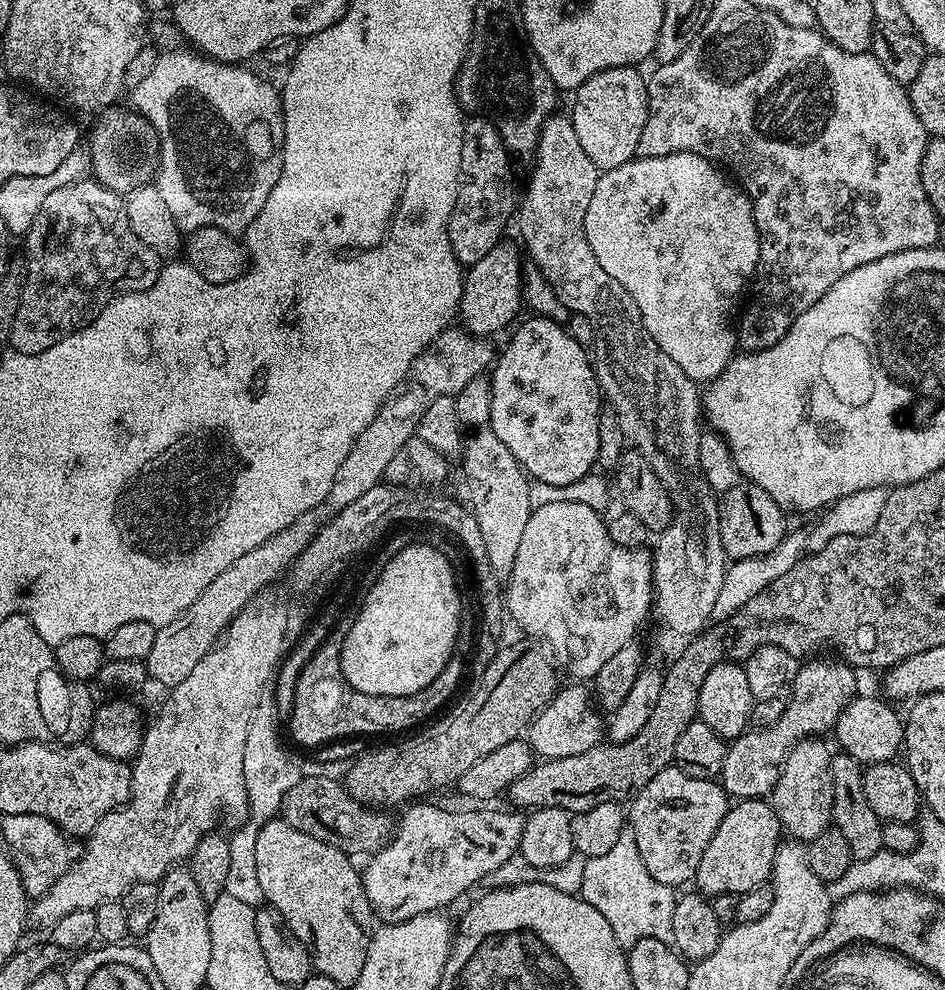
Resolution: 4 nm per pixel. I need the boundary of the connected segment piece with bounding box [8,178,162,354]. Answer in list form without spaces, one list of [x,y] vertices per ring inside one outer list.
[[[85,178],[70,186],[62,186],[62,190],[54,190],[54,194],[42,202],[38,218],[34,218],[26,233],[27,240],[28,277],[8,339],[11,351],[22,354],[42,354],[42,350],[50,350],[54,342],[62,342],[62,338],[71,332],[86,327],[115,296],[141,292],[154,286],[162,267],[162,257],[150,250],[134,230],[130,230],[130,218],[126,218],[121,193],[111,192],[95,178]]]

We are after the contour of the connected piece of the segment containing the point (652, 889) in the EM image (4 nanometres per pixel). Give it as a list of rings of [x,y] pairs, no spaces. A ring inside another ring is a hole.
[[[625,828],[609,853],[587,859],[580,897],[602,914],[623,948],[636,945],[642,938],[655,938],[667,944],[674,940],[675,889],[650,876],[630,828]]]

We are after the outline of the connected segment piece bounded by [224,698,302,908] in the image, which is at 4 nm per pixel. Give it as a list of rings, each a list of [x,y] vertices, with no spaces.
[[[271,698],[258,702],[250,730],[246,734],[246,750],[242,758],[242,770],[248,795],[248,817],[239,825],[236,833],[230,836],[230,867],[226,877],[225,892],[238,902],[256,908],[265,903],[262,885],[258,883],[257,847],[258,834],[268,820],[280,812],[283,796],[298,784],[302,770],[288,757],[284,744],[280,741],[280,728],[276,725],[276,704]]]

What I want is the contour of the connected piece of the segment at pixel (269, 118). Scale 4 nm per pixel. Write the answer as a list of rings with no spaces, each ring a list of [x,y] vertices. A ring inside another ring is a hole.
[[[164,50],[157,55],[154,70],[150,70],[150,75],[142,82],[138,82],[138,86],[131,89],[130,92],[131,107],[150,121],[156,137],[160,139],[160,155],[154,177],[158,194],[162,194],[162,199],[166,201],[170,214],[174,214],[174,222],[178,222],[178,226],[185,233],[206,226],[214,226],[218,230],[226,230],[233,234],[243,233],[244,229],[250,226],[250,222],[254,222],[254,218],[258,218],[258,210],[262,210],[262,206],[266,206],[266,198],[270,198],[270,190],[274,190],[274,182],[278,182],[280,161],[284,150],[284,111],[280,105],[281,93],[277,89],[275,92],[266,81],[259,80],[254,73],[247,72],[247,67],[221,64],[192,50],[187,50],[188,52],[168,51],[172,50]]]

